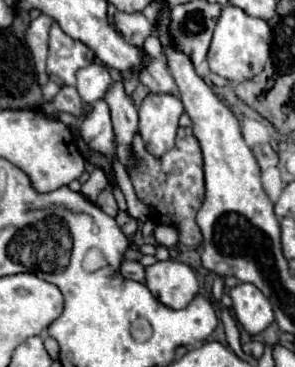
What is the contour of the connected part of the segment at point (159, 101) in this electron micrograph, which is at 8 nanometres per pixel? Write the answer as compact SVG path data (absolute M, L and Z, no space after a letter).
M149 93L139 105L139 135L155 157L161 157L175 145L181 113L181 99L169 93Z

